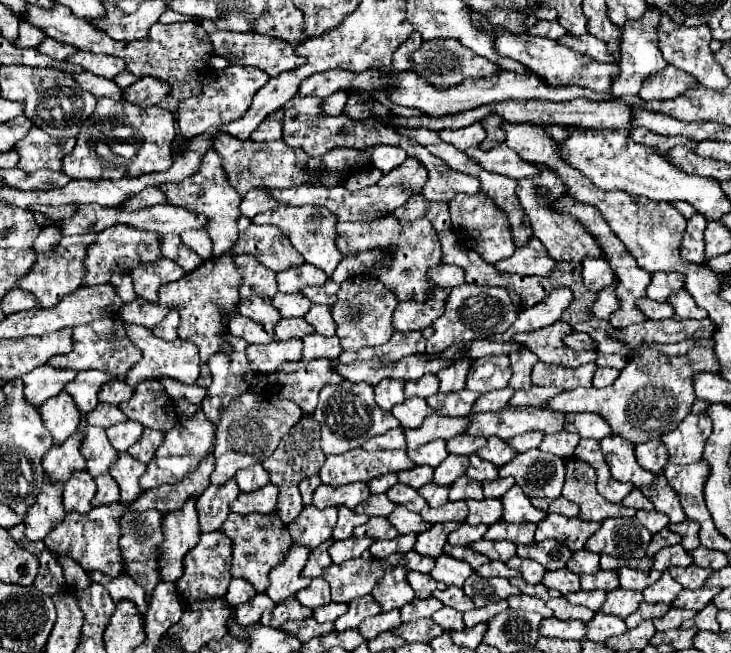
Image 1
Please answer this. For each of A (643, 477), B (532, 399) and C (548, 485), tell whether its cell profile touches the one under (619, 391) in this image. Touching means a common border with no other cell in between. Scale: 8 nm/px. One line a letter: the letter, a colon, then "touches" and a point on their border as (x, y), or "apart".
A: touches (623, 437)
B: touches (551, 397)
C: apart

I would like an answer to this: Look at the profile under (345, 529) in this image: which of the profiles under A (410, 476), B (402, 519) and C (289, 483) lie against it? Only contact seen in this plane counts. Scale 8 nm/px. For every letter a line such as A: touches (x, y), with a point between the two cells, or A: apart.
A: apart
B: apart
C: apart

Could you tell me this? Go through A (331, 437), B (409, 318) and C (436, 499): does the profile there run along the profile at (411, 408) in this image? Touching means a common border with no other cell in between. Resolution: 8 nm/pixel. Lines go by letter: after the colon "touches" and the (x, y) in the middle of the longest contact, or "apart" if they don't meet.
A: touches (395, 417)
B: apart
C: apart

